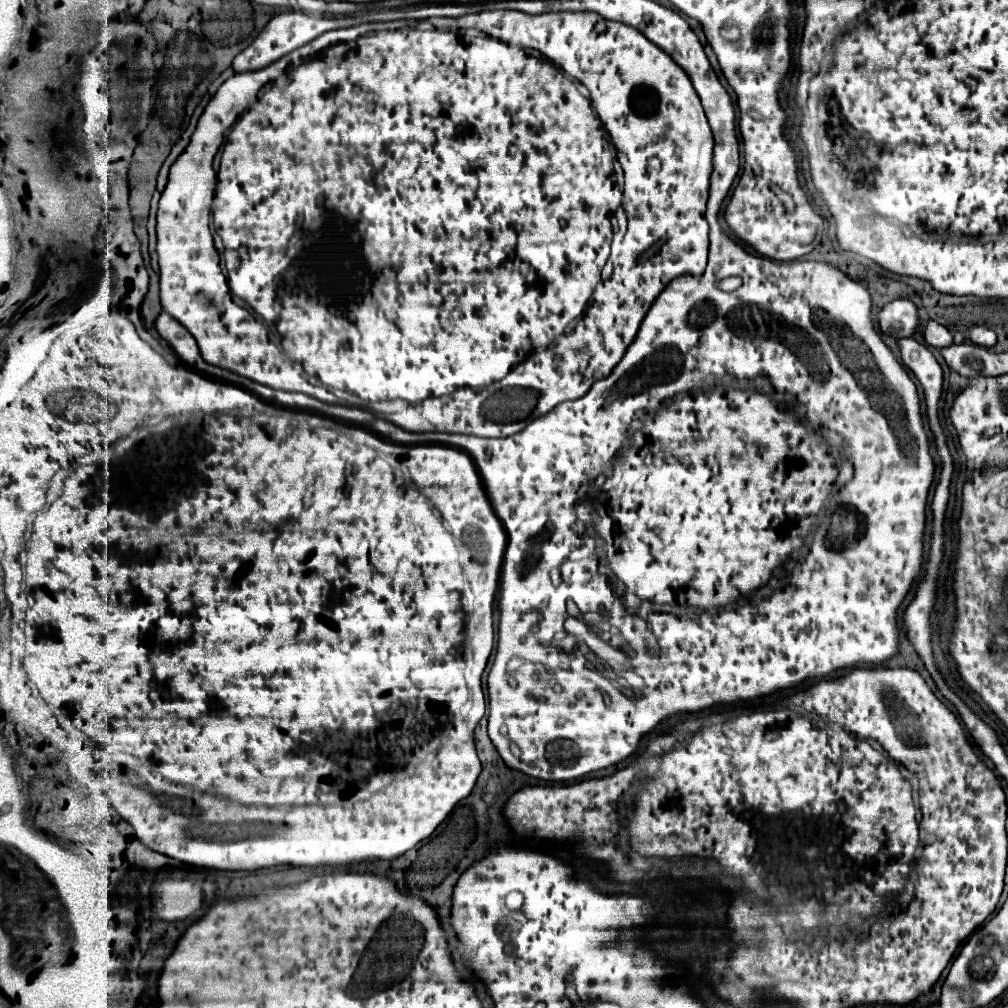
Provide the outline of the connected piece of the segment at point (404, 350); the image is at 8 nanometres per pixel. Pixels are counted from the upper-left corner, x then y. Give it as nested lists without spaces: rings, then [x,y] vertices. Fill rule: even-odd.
[[[493,10],[493,12],[479,12],[479,14],[469,14],[469,16],[461,16],[461,17],[459,17],[459,18],[447,18],[447,27],[446,27],[446,26],[444,26],[444,25],[442,25],[442,24],[441,24],[441,18],[445,18],[445,17],[433,17],[433,18],[429,18],[429,19],[425,19],[425,20],[419,20],[419,21],[416,21],[416,23],[415,23],[415,22],[414,22],[414,26],[413,26],[413,24],[409,24],[409,22],[401,22],[401,28],[395,28],[395,30],[377,30],[377,32],[369,32],[369,24],[363,24],[363,26],[355,26],[355,28],[343,28],[343,30],[331,30],[331,32],[325,32],[325,34],[323,34],[323,36],[319,36],[319,38],[315,38],[315,40],[313,40],[313,42],[311,42],[311,44],[305,44],[305,46],[303,46],[303,58],[301,58],[301,54],[299,54],[299,56],[295,56],[295,64],[297,64],[297,62],[301,62],[301,60],[303,60],[303,64],[297,64],[297,66],[293,66],[293,62],[291,62],[291,56],[283,56],[283,58],[281,58],[281,60],[277,60],[277,62],[275,62],[275,64],[269,64],[269,66],[267,66],[267,68],[261,68],[261,70],[253,70],[253,72],[241,72],[241,74],[233,74],[233,76],[231,76],[231,78],[229,78],[229,80],[225,80],[225,82],[223,82],[223,84],[221,84],[221,88],[219,88],[219,90],[217,90],[217,94],[215,94],[215,96],[213,96],[213,98],[211,98],[211,100],[209,100],[209,104],[207,104],[207,106],[205,106],[205,110],[203,110],[203,114],[201,114],[201,118],[199,118],[199,122],[197,122],[197,128],[195,128],[195,132],[193,132],[193,136],[191,136],[191,142],[189,142],[189,144],[187,144],[187,148],[185,148],[185,150],[183,150],[183,152],[181,152],[181,156],[179,156],[179,158],[177,158],[177,160],[175,160],[175,162],[173,162],[173,166],[171,166],[171,172],[169,172],[169,182],[167,182],[167,188],[165,188],[165,192],[163,192],[163,196],[161,196],[161,200],[159,200],[159,210],[157,210],[157,240],[159,240],[159,242],[157,242],[157,254],[159,254],[159,268],[161,268],[161,280],[159,280],[159,288],[161,288],[161,292],[159,292],[159,294],[161,294],[161,306],[163,306],[163,310],[165,310],[165,312],[169,312],[169,314],[171,314],[171,316],[173,316],[173,318],[177,318],[177,320],[179,320],[179,322],[181,322],[181,324],[183,324],[183,326],[185,326],[185,328],[187,328],[187,330],[189,330],[189,332],[191,332],[191,334],[193,334],[193,336],[195,336],[195,340],[197,340],[197,344],[199,344],[199,350],[201,350],[201,356],[203,356],[203,360],[205,360],[205,362],[209,362],[209,364],[213,364],[213,366],[219,366],[219,368],[225,368],[225,370],[231,370],[231,372],[235,372],[235,374],[239,374],[239,376],[247,376],[247,378],[249,378],[249,380],[255,380],[255,382],[259,382],[259,384],[263,384],[263,386],[269,386],[269,388],[273,388],[273,390],[285,390],[285,392],[303,392],[303,394],[307,394],[307,396],[313,396],[313,397],[315,397],[315,398],[317,398],[317,400],[321,400],[321,401],[323,401],[323,402],[325,402],[325,403],[329,403],[329,404],[346,404],[346,403],[348,403],[348,404],[349,404],[349,405],[352,405],[352,406],[360,406],[360,407],[367,407],[367,408],[368,408],[368,409],[370,409],[370,410],[371,410],[371,411],[372,411],[372,412],[374,412],[374,413],[376,413],[376,414],[379,414],[379,415],[375,415],[375,416],[377,416],[377,417],[379,417],[379,418],[383,418],[383,419],[386,419],[386,420],[391,420],[391,422],[393,422],[393,424],[397,424],[397,426],[401,426],[401,428],[403,428],[403,430],[407,430],[407,432],[451,432],[451,434],[473,434],[473,436],[485,436],[485,438],[503,438],[503,436],[511,436],[511,434],[517,434],[517,432],[521,432],[521,430],[523,430],[523,428],[525,428],[525,426],[527,426],[527,424],[529,424],[529,422],[531,422],[531,420],[533,420],[533,418],[537,418],[537,416],[543,416],[543,414],[547,414],[547,412],[549,412],[549,410],[553,410],[553,408],[555,408],[555,406],[557,406],[557,404],[561,404],[561,402],[565,402],[565,400],[577,400],[577,398],[581,398],[581,396],[583,396],[583,394],[585,394],[585,392],[587,392],[587,390],[589,390],[589,388],[591,388],[591,386],[593,386],[593,382],[597,382],[597,380],[601,380],[601,378],[607,378],[607,376],[609,376],[609,374],[611,374],[611,370],[613,370],[613,368],[615,368],[615,366],[617,366],[617,364],[619,364],[619,360],[621,360],[621,358],[623,358],[623,354],[625,354],[625,350],[627,350],[627,348],[629,348],[629,344],[631,344],[631,342],[633,342],[633,340],[635,340],[635,336],[637,336],[637,330],[639,330],[639,326],[641,326],[641,320],[643,320],[643,318],[645,318],[645,314],[647,314],[647,310],[649,310],[649,306],[651,306],[651,304],[653,304],[653,302],[655,302],[655,298],[657,298],[657,296],[659,296],[659,292],[661,292],[661,290],[663,290],[663,288],[665,288],[665,286],[667,286],[667,284],[669,284],[669,282],[671,282],[671,278],[677,278],[677,276],[681,276],[681,274],[695,274],[695,276],[699,276],[699,274],[701,274],[701,272],[703,272],[703,270],[705,270],[705,264],[707,264],[707,248],[709,248],[709,224],[707,224],[707,220],[705,220],[705,206],[707,206],[707,198],[709,198],[709,176],[711,176],[711,172],[713,172],[713,144],[715,144],[715,140],[713,140],[713,134],[711,134],[711,130],[709,130],[709,124],[707,124],[707,118],[705,118],[705,112],[703,112],[703,106],[701,106],[701,100],[699,100],[699,96],[697,96],[697,92],[695,92],[695,88],[691,88],[691,80],[689,80],[689,76],[687,76],[687,74],[685,74],[685,72],[683,72],[683,68],[679,68],[679,66],[677,66],[677,64],[675,64],[675,62],[673,62],[673,60],[671,60],[671,58],[669,58],[669,56],[667,56],[667,54],[665,54],[665,52],[663,52],[663,50],[661,50],[661,48],[657,48],[657,46],[655,46],[655,44],[651,44],[651,42],[649,42],[649,40],[647,40],[647,38],[645,38],[645,36],[643,36],[643,34],[641,34],[641,32],[639,32],[639,30],[637,30],[637,28],[633,28],[633,26],[627,26],[627,24],[619,24],[619,22],[611,22],[611,20],[603,20],[603,18],[601,18],[601,16],[599,16],[599,14],[595,14],[595,12],[551,12],[551,14],[539,14],[539,16],[529,16],[529,14],[523,14],[523,12],[511,12],[511,10]],[[569,76],[575,76],[575,78],[577,78],[577,80],[579,80],[579,82],[583,82],[583,84],[585,84],[585,86],[587,86],[587,88],[589,88],[589,92],[591,92],[591,102],[589,102],[589,100],[587,100],[587,98],[583,98],[583,96],[581,96],[581,94],[579,94],[579,90],[577,90],[577,86],[575,86],[575,82],[573,82],[573,80],[571,80],[571,78],[569,78]],[[231,124],[233,124],[233,128],[231,128],[231,132],[229,132],[229,136],[227,136],[227,140],[225,140],[225,148],[223,148],[223,156],[221,156],[221,166],[219,166],[219,172],[217,172],[217,192],[215,192],[215,170],[213,170],[213,156],[215,156],[215,154],[217,154],[217,150],[219,150],[219,146],[221,146],[221,142],[223,142],[223,132],[225,132],[225,130],[227,130],[227,128],[229,128],[229,126],[231,126]],[[604,124],[605,124],[605,128],[607,128],[607,132],[609,132],[609,134],[611,134],[611,140],[613,140],[613,144],[615,144],[615,150],[616,150],[616,158],[617,158],[617,159],[616,159],[616,158],[614,158],[614,161],[613,161],[613,156],[611,156],[611,150],[609,150],[609,136],[607,136],[607,132],[605,132],[605,128],[603,128],[603,125],[604,125]],[[623,170],[625,170],[625,190],[623,190],[623,194],[621,194],[621,192],[617,192],[617,186],[618,186],[618,187],[620,187],[620,188],[622,188],[622,187],[624,187],[624,172],[623,172]],[[213,192],[215,192],[215,200],[213,200],[213,224],[215,224],[215,232],[217,232],[217,234],[219,234],[219,238],[221,238],[221,240],[223,240],[223,246],[225,246],[225,250],[223,250],[223,260],[225,260],[225,268],[227,268],[227,280],[229,280],[229,288],[231,288],[231,292],[233,292],[233,294],[235,294],[235,296],[237,296],[237,298],[241,298],[241,300],[243,300],[243,302],[247,302],[247,306],[249,306],[249,308],[251,308],[251,310],[253,310],[253,312],[255,312],[255,314],[257,314],[257,316],[259,316],[259,318],[263,318],[263,322],[265,322],[265,324],[267,324],[267,326],[275,326],[275,330],[277,330],[277,332],[279,332],[279,336],[281,336],[281,350],[283,350],[283,352],[285,352],[285,354],[287,354],[287,356],[289,356],[289,358],[291,358],[291,360],[287,360],[287,356],[283,356],[283,352],[279,352],[279,348],[277,348],[277,346],[275,346],[275,344],[271,344],[271,340],[269,340],[269,336],[267,336],[267,330],[265,330],[265,326],[263,326],[263,322],[259,322],[259,320],[255,320],[255,316],[253,316],[253,314],[251,314],[251,312],[247,312],[247,310],[245,310],[245,308],[241,308],[241,306],[237,306],[237,304],[235,304],[235,302],[233,302],[233,300],[231,300],[231,294],[229,294],[229,288],[227,288],[227,282],[225,282],[225,276],[223,276],[223,274],[221,274],[221,266],[219,266],[219,256],[217,256],[217,250],[215,250],[215,246],[213,246],[213,236],[211,236],[211,232],[209,232],[209,212],[211,212],[211,198],[213,198]],[[622,244],[623,244],[623,250],[625,250],[625,256],[623,256],[623,258],[621,258],[621,257],[619,257],[619,259],[618,259],[618,260],[617,260],[617,261],[615,261],[615,264],[614,264],[614,269],[613,269],[613,261],[614,261],[614,258],[616,258],[616,257],[617,257],[617,256],[618,256],[618,254],[619,254],[619,252],[620,252],[620,249],[621,249],[621,245],[622,245]]]

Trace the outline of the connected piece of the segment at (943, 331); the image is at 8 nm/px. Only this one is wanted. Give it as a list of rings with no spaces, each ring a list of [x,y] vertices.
[[[929,320],[923,326],[923,334],[925,334],[927,344],[931,344],[935,348],[947,348],[947,346],[953,344],[953,334],[945,326],[941,326],[941,324],[933,322],[933,320]]]

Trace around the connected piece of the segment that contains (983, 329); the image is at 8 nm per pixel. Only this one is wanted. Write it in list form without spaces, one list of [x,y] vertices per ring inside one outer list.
[[[975,326],[975,328],[971,328],[969,338],[971,338],[975,344],[985,346],[985,348],[991,348],[991,346],[997,344],[997,334],[995,334],[991,328],[987,328],[987,326]]]

